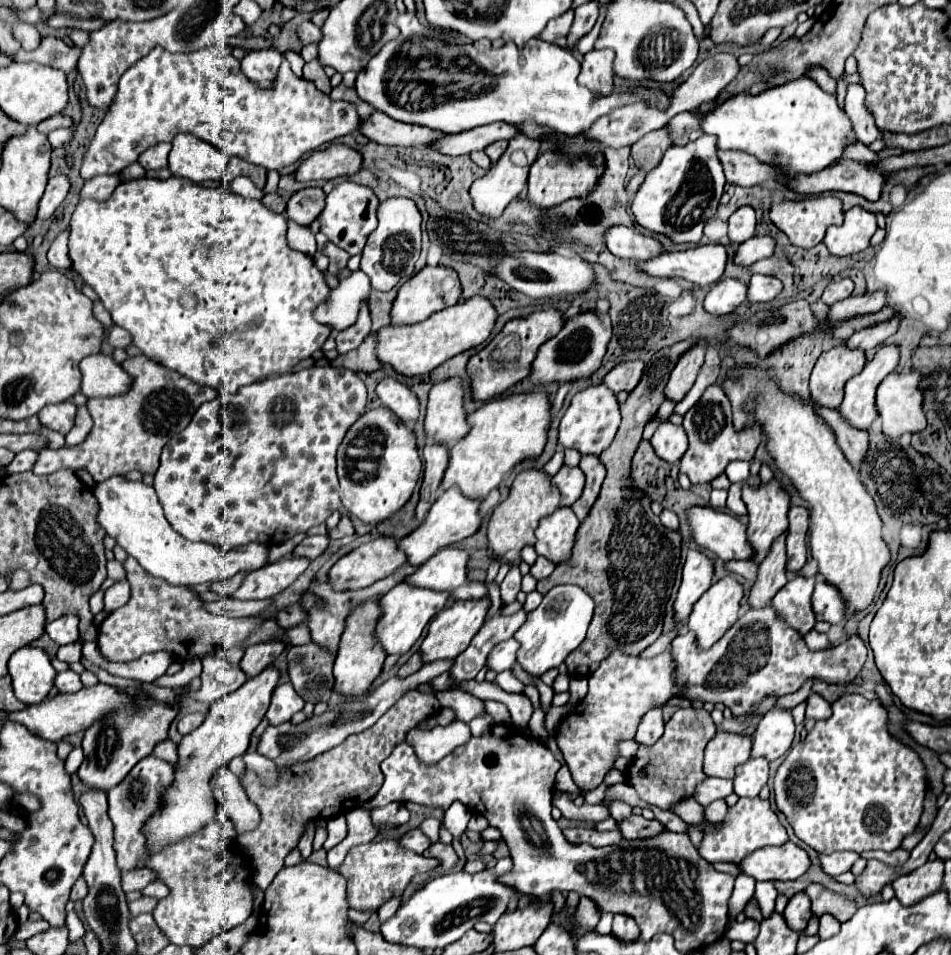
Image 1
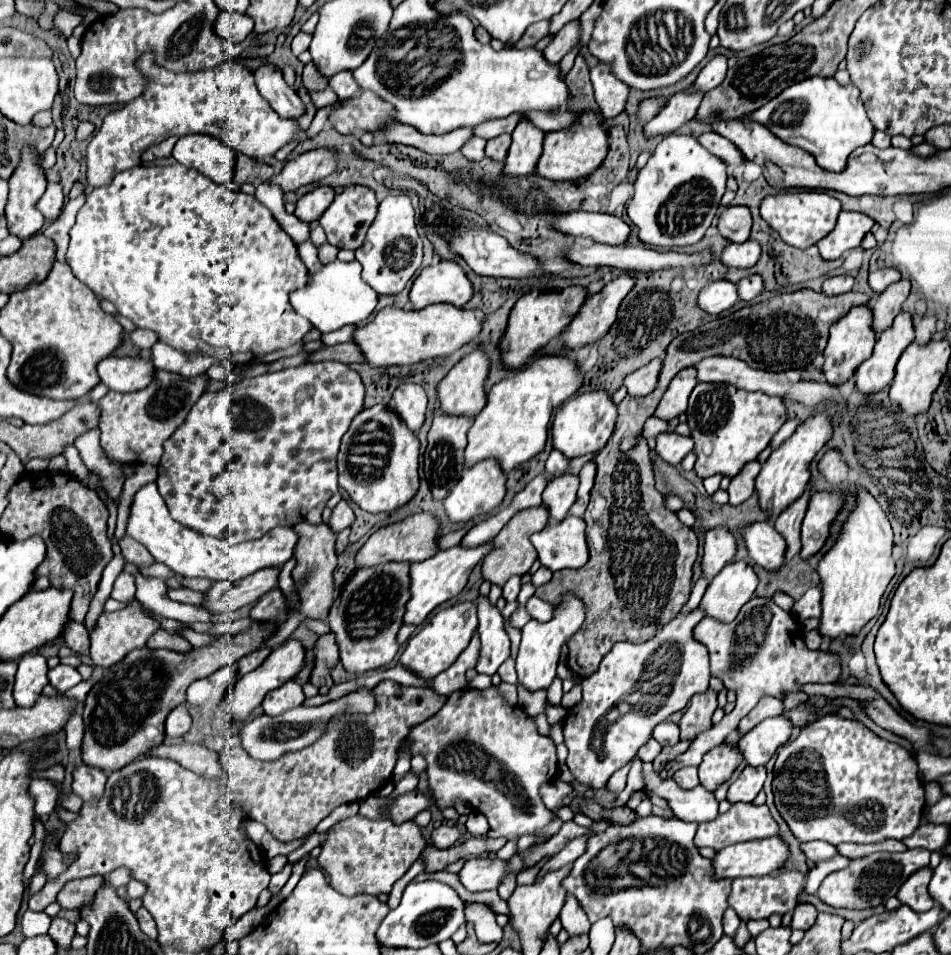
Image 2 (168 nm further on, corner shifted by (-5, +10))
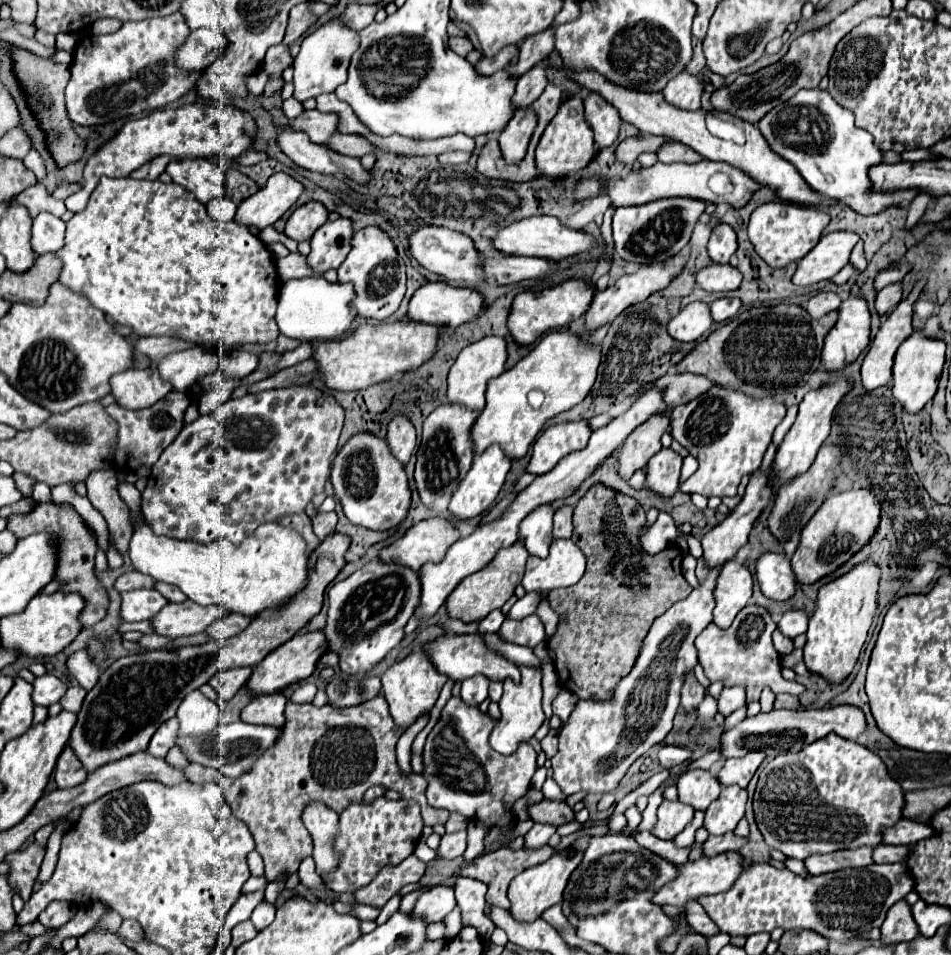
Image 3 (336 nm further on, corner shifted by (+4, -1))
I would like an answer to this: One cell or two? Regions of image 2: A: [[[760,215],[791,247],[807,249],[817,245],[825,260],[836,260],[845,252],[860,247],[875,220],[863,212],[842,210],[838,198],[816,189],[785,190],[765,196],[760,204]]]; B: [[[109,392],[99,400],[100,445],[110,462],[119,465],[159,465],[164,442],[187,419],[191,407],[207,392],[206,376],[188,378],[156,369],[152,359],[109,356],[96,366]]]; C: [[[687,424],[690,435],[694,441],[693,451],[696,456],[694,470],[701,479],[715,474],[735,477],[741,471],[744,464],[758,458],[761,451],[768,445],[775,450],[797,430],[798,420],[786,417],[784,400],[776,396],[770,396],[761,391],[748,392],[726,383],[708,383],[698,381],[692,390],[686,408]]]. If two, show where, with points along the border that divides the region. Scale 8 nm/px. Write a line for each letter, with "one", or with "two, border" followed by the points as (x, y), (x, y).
A: two, border (842, 210), (838, 214), (833, 227), (816, 244)
B: two, border (156, 369), (151, 377), (151, 381), (134, 391), (122, 392), (109, 389)
C: two, border (787, 420), (772, 435), (768, 442), (769, 444)

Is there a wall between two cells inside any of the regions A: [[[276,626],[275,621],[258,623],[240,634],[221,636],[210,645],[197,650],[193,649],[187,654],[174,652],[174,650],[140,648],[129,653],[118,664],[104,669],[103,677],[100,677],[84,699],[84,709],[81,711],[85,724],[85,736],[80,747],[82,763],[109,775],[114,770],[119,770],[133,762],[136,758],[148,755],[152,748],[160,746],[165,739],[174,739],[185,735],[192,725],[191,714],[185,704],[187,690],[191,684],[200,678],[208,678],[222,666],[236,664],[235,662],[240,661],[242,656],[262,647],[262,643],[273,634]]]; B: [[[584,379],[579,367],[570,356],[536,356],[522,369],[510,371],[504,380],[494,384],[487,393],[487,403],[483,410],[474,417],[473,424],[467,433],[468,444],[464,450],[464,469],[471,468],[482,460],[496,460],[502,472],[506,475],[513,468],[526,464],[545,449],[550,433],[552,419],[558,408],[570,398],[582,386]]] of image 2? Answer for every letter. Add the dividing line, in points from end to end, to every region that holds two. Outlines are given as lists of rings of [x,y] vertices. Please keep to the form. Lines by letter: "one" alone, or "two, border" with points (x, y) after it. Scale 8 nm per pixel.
A: two, border (184, 703), (177, 705), (166, 716), (164, 730), (167, 737)
B: one

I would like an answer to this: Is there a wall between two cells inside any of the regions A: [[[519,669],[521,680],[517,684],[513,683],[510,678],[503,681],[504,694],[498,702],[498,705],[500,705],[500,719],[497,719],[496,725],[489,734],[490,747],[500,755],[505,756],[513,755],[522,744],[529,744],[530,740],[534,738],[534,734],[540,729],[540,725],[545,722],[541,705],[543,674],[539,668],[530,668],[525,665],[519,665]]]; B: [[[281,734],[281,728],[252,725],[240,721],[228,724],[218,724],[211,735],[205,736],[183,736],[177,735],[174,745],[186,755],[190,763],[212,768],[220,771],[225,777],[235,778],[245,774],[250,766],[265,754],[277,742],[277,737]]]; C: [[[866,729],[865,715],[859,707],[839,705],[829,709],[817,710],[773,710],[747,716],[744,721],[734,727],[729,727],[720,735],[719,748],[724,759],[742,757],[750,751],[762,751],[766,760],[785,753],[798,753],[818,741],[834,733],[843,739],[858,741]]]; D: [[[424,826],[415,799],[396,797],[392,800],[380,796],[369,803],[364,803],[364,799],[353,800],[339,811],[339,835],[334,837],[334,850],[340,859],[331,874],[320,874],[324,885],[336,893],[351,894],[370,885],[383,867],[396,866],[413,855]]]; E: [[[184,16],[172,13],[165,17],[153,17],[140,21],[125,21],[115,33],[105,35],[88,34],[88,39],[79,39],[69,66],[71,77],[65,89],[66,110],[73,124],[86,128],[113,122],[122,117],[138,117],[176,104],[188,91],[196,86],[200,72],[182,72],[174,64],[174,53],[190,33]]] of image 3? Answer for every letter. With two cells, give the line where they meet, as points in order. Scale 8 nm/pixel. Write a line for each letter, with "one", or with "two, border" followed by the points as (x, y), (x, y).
A: one
B: one
C: one
D: one
E: one

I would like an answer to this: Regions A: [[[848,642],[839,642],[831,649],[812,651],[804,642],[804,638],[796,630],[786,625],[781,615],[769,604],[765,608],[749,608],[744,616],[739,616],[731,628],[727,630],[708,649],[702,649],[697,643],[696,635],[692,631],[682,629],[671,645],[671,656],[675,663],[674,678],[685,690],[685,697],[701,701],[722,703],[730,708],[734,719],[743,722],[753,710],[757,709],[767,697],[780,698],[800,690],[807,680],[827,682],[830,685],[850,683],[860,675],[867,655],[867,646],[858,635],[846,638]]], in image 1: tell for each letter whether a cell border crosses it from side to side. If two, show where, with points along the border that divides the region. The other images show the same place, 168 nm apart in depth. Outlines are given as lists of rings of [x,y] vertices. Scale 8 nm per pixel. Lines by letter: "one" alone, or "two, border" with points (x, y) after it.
A: one

